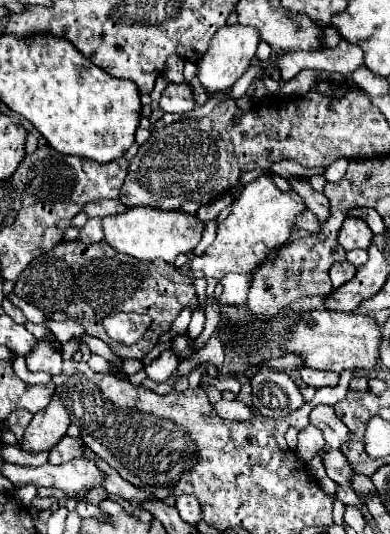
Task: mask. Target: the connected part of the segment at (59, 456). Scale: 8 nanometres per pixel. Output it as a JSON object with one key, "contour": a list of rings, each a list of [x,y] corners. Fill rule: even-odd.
{"contour":[[[64,436],[50,452],[50,458],[48,462],[50,464],[62,464],[62,462],[68,462],[68,460],[74,460],[74,458],[80,458],[84,456],[84,442],[82,438],[74,438],[74,436]]]}

